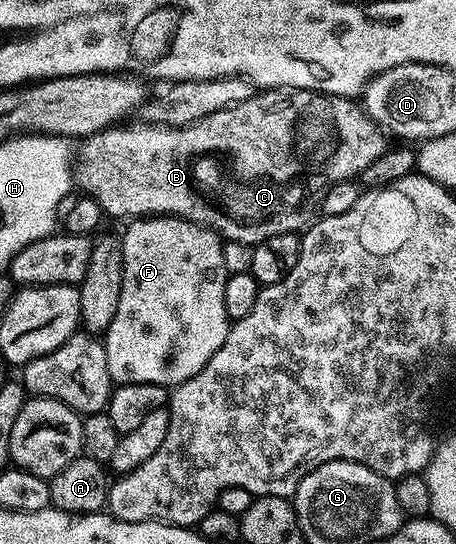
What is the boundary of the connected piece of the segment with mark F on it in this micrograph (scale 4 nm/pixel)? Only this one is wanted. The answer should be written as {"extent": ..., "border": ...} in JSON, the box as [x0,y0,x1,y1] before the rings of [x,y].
{"extent":[102,215,230,389],"border":[[[154,215],[151,217],[136,217],[122,234],[122,297],[118,297],[118,313],[114,321],[110,321],[108,330],[102,336],[106,349],[106,366],[110,368],[110,377],[113,384],[122,383],[153,383],[169,389],[175,389],[179,383],[185,383],[194,373],[198,373],[222,349],[228,336],[230,320],[226,313],[226,281],[228,270],[222,261],[224,243],[211,227],[204,227],[200,223],[192,223],[188,219],[179,219],[177,215]]]}

